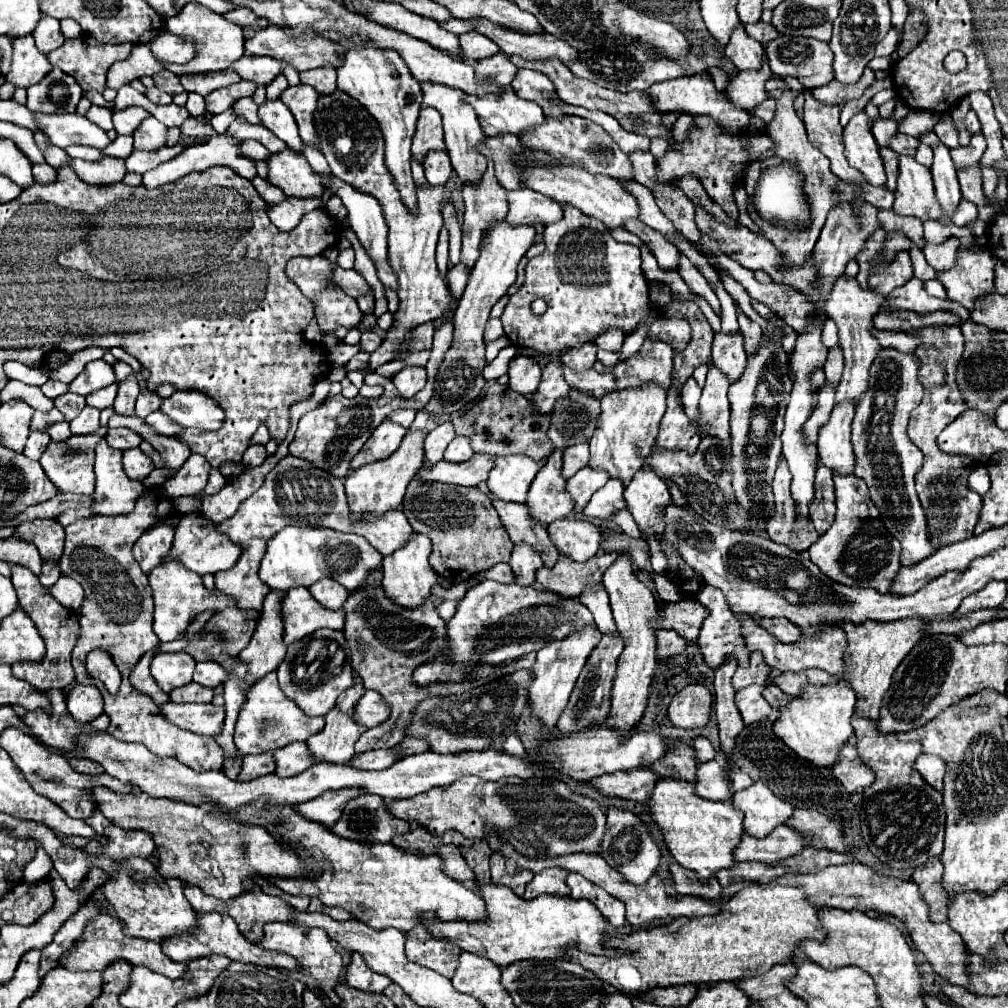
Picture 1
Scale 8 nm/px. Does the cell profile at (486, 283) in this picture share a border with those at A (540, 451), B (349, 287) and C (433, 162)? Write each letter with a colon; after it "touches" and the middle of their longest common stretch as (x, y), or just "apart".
A: touches (470, 403)
B: apart
C: apart

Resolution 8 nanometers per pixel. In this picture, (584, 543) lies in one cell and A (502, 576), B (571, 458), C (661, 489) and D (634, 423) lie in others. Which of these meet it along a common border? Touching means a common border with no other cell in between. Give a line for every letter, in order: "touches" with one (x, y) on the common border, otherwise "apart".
A: apart
B: apart
C: apart
D: apart

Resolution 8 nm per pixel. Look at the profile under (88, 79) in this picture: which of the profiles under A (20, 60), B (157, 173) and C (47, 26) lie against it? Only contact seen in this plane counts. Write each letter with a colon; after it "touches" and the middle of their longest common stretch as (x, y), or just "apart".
A: touches (49, 61)
B: apart
C: touches (57, 47)

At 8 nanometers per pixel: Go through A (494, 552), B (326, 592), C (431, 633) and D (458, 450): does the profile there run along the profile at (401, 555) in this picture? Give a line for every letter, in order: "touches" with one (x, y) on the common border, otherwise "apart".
A: touches (430, 552)
B: apart
C: touches (406, 607)
D: apart

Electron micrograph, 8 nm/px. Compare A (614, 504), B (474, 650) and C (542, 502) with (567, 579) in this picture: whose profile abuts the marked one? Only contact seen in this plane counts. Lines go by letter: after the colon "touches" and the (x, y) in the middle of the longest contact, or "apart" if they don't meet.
A: apart
B: touches (556, 593)
C: apart

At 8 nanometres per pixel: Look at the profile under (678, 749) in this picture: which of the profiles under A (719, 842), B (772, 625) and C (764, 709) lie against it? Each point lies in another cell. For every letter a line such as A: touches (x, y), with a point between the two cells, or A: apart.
A: touches (677, 778)
B: apart
C: apart

